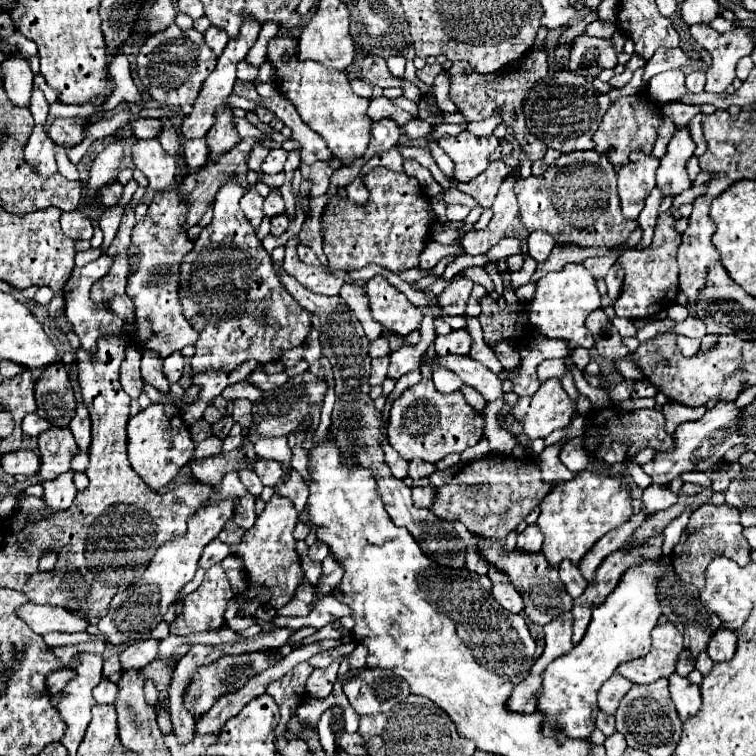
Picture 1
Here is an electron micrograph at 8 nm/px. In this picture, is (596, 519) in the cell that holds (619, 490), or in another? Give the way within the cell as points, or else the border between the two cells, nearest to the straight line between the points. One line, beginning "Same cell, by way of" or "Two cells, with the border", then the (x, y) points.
Same cell, by way of (605, 495), (598, 517)

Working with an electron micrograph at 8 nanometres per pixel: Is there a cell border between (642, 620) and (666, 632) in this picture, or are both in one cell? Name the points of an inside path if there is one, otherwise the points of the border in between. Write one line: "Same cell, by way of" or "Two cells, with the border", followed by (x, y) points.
Two cells, with the border (616, 672), (623, 663), (634, 661), (647, 655), (651, 650), (651, 631), (654, 631), (654, 628), (659, 626), (659, 623), (664, 622), (665, 619)

